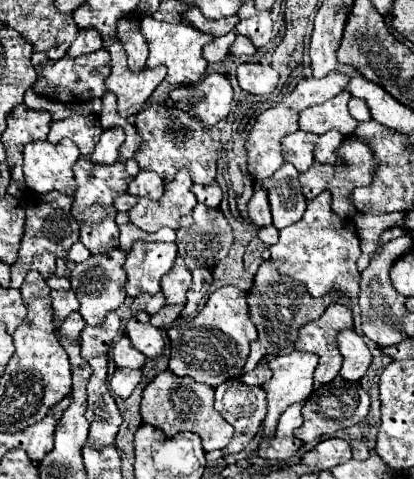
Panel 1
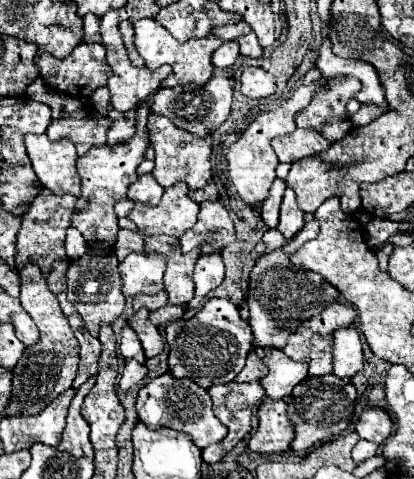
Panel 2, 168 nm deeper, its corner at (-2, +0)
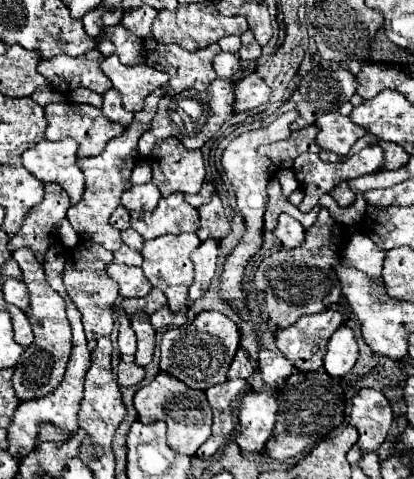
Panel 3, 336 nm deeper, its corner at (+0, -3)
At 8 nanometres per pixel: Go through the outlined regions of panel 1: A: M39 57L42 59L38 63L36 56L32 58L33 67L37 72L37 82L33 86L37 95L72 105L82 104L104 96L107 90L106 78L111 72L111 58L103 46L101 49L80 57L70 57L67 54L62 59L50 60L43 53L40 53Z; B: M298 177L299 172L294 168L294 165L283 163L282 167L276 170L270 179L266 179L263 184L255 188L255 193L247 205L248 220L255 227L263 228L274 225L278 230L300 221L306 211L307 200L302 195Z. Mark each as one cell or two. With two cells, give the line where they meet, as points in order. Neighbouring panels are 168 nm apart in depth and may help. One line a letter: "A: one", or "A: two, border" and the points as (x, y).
A: one
B: two, border (258, 186), (266, 192), (273, 224)

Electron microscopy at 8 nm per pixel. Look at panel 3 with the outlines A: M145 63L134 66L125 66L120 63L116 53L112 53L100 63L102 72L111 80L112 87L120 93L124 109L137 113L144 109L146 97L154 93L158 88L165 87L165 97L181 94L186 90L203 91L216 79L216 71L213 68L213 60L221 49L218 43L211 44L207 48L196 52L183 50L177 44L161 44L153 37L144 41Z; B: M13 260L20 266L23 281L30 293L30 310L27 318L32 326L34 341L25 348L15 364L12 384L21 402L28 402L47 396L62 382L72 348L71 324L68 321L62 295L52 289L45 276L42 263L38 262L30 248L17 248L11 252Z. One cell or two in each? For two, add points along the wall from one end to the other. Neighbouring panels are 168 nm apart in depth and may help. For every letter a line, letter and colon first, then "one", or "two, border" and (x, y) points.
A: two, border (145, 64), (159, 69), (168, 77), (166, 87)
B: one

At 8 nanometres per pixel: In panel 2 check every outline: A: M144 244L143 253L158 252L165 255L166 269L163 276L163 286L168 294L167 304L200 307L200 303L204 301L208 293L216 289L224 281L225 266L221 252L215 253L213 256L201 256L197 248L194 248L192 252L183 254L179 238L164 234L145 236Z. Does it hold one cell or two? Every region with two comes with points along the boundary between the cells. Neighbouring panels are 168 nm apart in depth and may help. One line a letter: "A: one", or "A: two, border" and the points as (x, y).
A: two, border (200, 255), (192, 269), (193, 297), (186, 306)

